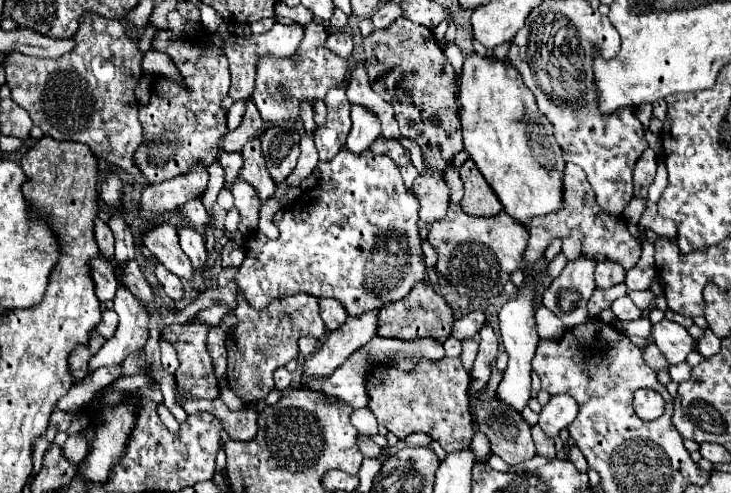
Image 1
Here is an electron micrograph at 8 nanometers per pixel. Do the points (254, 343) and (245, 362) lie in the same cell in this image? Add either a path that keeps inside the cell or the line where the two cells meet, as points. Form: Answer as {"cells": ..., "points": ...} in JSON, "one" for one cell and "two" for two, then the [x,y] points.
{"cells":"one","points":[[248,352]]}

